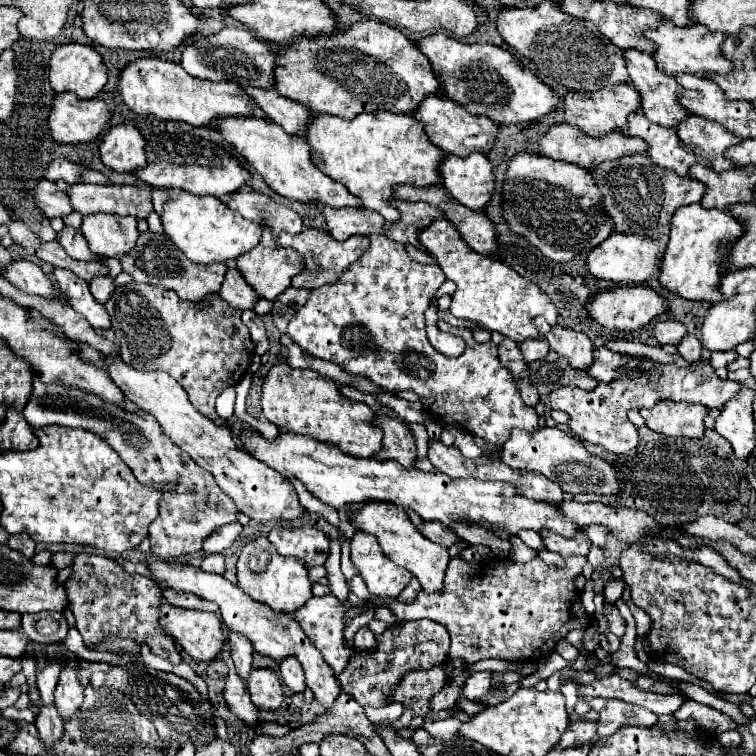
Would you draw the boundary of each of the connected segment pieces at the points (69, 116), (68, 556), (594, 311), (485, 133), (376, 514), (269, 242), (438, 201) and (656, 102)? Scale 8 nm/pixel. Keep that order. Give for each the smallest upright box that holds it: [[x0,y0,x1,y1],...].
[[48,92,110,144],[50,552,74,570],[584,286,668,330],[412,94,498,156],[348,502,448,592],[236,226,304,300],[394,186,498,256],[624,50,688,128]]

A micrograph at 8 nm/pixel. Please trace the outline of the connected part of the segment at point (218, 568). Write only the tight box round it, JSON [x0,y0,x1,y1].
[200,554,226,574]

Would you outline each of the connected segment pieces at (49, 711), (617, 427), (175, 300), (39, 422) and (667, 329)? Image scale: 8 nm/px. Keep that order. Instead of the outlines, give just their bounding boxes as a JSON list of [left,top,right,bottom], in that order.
[[36,704,64,744],[550,360,742,454],[104,282,254,426],[24,372,240,558],[654,320,686,346]]

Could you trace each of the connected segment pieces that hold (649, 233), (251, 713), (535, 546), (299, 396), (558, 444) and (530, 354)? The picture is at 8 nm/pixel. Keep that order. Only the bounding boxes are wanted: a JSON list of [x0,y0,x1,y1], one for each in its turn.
[[590,156,704,238],[222,639,258,724],[518,530,546,552],[262,362,382,458],[506,428,622,494],[520,338,548,362]]

